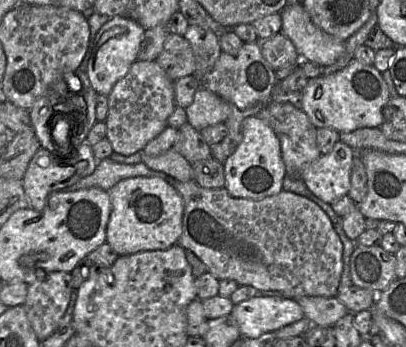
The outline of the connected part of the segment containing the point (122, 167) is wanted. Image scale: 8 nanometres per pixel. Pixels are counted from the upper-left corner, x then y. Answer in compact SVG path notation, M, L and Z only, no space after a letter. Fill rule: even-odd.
M110 158L98 161L93 173L81 178L73 185L63 190L75 191L79 189L97 187L108 191L119 181L131 177L160 177L173 181L167 174L150 169L142 161L136 164L124 164L116 162Z

